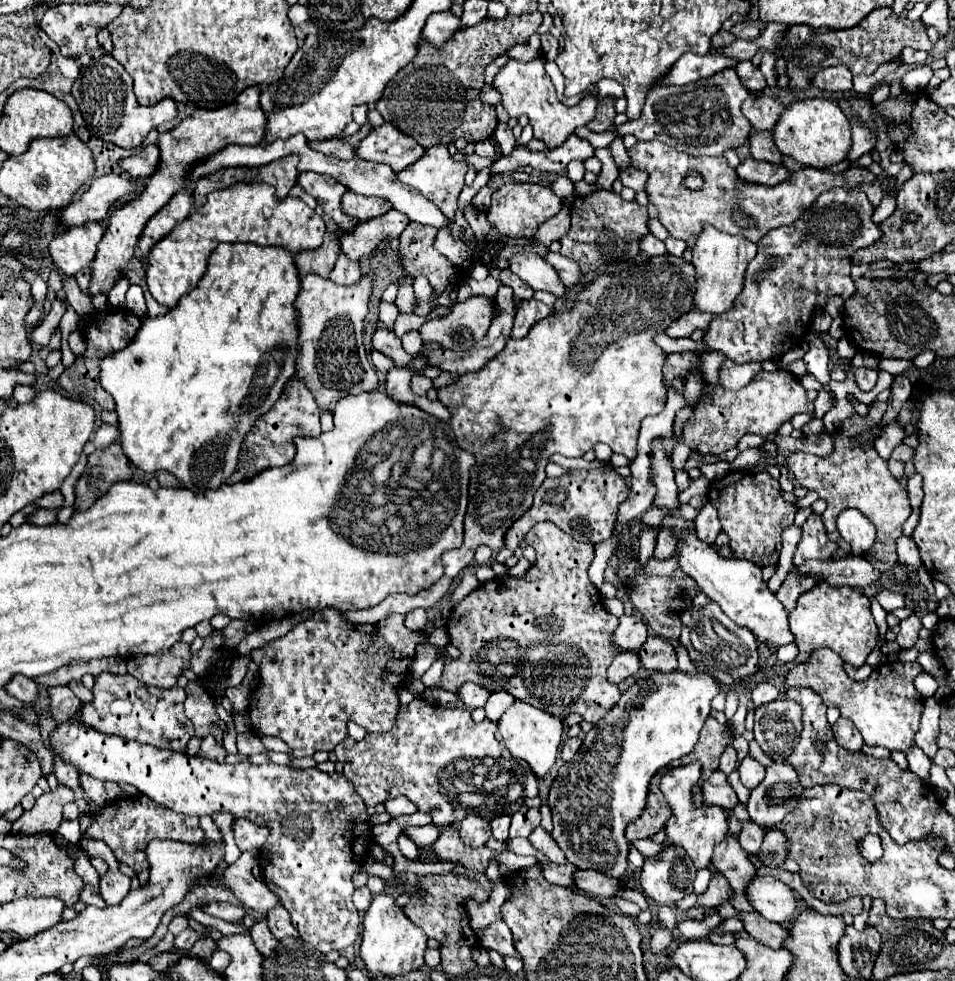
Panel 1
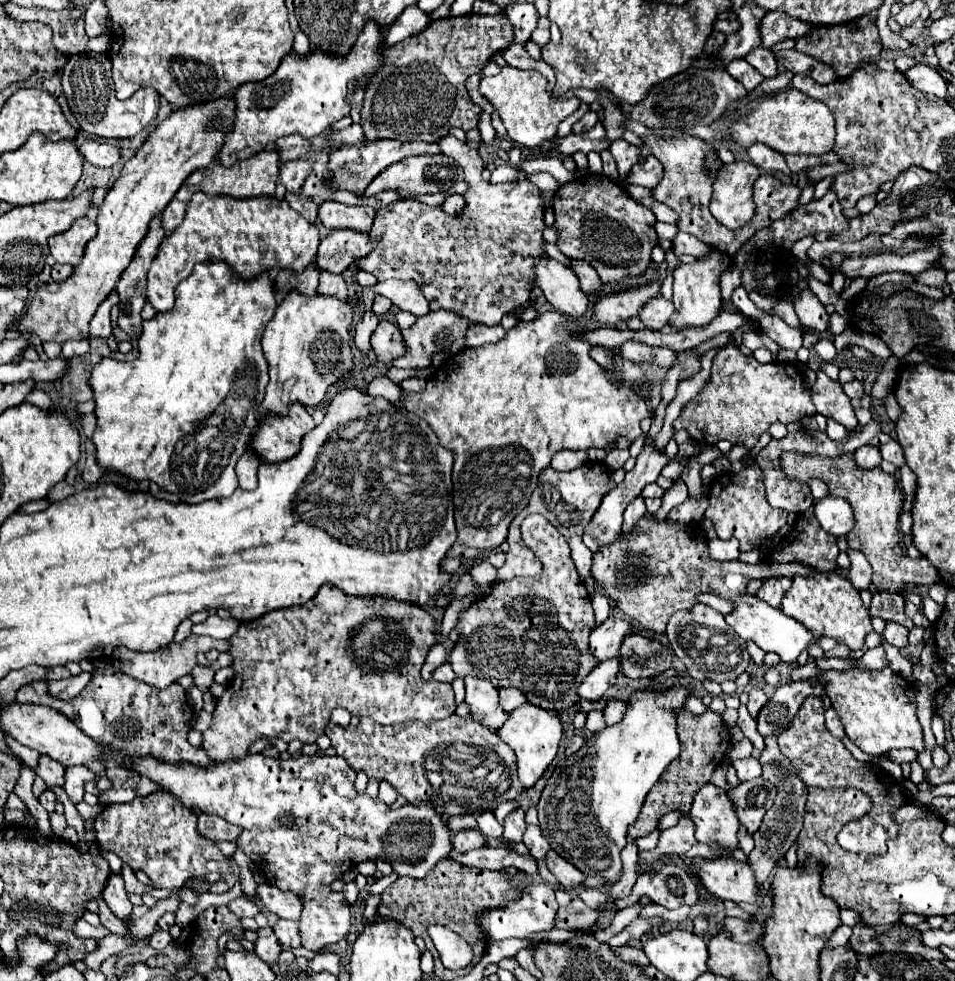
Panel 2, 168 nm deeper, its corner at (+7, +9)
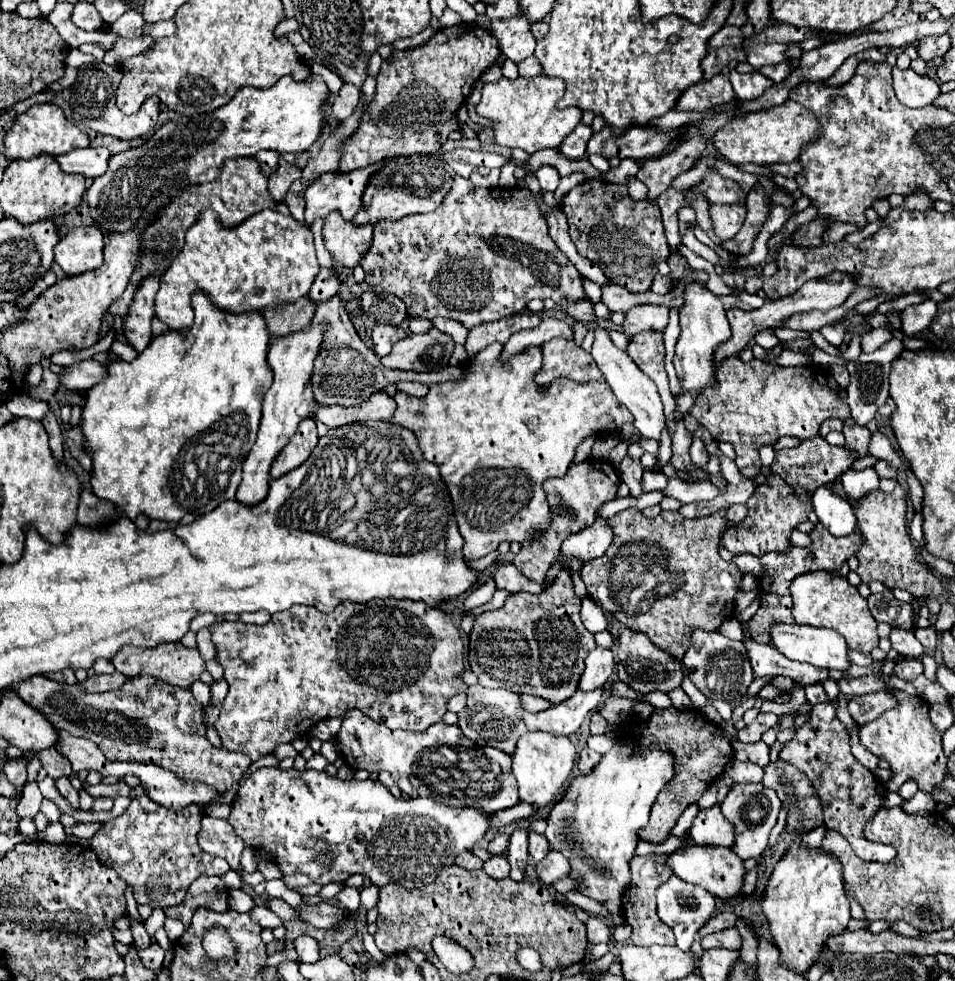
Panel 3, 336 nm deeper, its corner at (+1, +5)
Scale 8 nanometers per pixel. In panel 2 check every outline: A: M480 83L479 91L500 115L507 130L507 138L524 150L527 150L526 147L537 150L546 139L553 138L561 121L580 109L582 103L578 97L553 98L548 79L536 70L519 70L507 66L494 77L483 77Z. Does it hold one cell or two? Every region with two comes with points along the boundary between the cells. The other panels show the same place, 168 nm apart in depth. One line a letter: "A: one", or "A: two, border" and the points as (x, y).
A: one

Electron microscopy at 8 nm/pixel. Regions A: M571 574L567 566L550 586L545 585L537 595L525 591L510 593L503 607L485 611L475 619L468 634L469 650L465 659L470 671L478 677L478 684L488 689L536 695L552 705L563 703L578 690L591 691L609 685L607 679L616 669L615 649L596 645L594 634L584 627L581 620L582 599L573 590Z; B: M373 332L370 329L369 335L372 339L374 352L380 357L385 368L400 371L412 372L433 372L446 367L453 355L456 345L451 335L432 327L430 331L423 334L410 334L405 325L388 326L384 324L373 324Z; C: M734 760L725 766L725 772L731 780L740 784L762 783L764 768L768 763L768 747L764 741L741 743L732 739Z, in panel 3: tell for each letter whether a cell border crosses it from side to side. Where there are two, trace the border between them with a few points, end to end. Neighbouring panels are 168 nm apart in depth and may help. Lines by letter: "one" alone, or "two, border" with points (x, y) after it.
A: two, border (597, 646), (584, 658), (583, 671), (578, 679), (579, 689)
B: two, border (408, 332), (386, 355), (380, 358)
C: two, border (734, 759), (736, 758), (744, 762), (752, 761), (763, 768)

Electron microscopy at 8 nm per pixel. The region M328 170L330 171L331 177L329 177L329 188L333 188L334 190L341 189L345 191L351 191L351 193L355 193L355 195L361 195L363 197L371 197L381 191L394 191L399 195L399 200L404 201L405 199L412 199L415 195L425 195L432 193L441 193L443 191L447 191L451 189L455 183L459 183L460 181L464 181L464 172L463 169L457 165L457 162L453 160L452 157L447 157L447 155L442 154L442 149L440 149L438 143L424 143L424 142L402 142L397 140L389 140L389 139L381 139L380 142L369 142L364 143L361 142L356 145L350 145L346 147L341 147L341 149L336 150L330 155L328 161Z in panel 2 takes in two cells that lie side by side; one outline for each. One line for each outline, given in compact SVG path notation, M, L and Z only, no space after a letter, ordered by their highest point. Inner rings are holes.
M381 139L380 142L361 142L356 145L341 147L330 155L328 170L331 177L329 177L329 188L334 190L341 189L351 191L355 195L363 196L365 189L381 173L389 166L400 162L402 159L407 159L413 156L421 155L438 155L442 154L438 143L424 143L424 142L402 142L397 140Z
M444 154L421 155L402 159L389 168L381 171L365 189L363 197L371 197L381 191L394 191L399 195L399 200L412 199L415 195L441 193L451 189L455 183L464 181L463 169L457 165L452 157Z

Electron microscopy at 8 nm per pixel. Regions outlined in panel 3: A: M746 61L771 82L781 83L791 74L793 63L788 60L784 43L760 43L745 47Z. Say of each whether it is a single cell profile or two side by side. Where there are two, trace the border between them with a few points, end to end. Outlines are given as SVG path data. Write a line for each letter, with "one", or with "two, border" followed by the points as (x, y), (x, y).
A: two, border (788, 61), (766, 64), (758, 69)

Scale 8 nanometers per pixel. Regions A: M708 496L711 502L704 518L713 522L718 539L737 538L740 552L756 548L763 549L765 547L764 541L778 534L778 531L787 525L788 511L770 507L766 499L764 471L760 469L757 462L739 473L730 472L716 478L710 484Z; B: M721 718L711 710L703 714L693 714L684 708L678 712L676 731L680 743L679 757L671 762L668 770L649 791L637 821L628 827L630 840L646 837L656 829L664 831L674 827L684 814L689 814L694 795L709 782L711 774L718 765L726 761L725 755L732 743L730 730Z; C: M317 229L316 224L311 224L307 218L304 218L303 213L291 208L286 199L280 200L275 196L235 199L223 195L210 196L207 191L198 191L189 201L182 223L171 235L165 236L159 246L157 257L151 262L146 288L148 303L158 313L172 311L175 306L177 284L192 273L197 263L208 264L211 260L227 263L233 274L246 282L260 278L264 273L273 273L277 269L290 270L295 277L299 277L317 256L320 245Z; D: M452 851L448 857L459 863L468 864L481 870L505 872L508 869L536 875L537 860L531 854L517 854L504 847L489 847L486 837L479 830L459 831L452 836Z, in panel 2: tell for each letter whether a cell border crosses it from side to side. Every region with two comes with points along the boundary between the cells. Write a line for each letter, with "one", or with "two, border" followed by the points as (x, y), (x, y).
A: one
B: two, border (684, 813), (680, 810), (667, 812), (658, 821), (656, 825), (658, 828)
C: one
D: two, border (486, 845), (464, 853), (452, 850)

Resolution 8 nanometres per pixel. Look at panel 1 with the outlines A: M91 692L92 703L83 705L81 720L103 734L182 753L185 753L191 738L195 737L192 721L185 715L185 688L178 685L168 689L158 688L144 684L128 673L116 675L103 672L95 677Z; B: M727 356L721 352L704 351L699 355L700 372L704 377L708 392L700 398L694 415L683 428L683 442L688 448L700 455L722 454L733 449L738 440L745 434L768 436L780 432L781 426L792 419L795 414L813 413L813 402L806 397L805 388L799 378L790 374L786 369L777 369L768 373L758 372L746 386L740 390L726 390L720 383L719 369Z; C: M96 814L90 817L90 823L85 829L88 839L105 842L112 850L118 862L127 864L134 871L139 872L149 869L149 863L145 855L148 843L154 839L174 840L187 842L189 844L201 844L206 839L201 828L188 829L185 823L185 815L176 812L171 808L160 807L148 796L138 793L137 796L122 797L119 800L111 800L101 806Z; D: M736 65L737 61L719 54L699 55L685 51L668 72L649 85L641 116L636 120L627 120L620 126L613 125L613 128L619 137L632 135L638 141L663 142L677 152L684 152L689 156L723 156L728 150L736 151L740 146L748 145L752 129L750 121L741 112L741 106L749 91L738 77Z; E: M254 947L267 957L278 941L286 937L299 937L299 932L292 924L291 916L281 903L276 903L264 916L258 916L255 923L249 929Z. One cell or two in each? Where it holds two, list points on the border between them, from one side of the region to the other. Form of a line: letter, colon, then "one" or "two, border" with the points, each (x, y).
A: one
B: one
C: one
D: two, border (734, 67), (725, 67), (708, 77), (687, 84), (657, 86), (648, 90)
E: two, border (264, 916), (267, 927), (278, 940)

